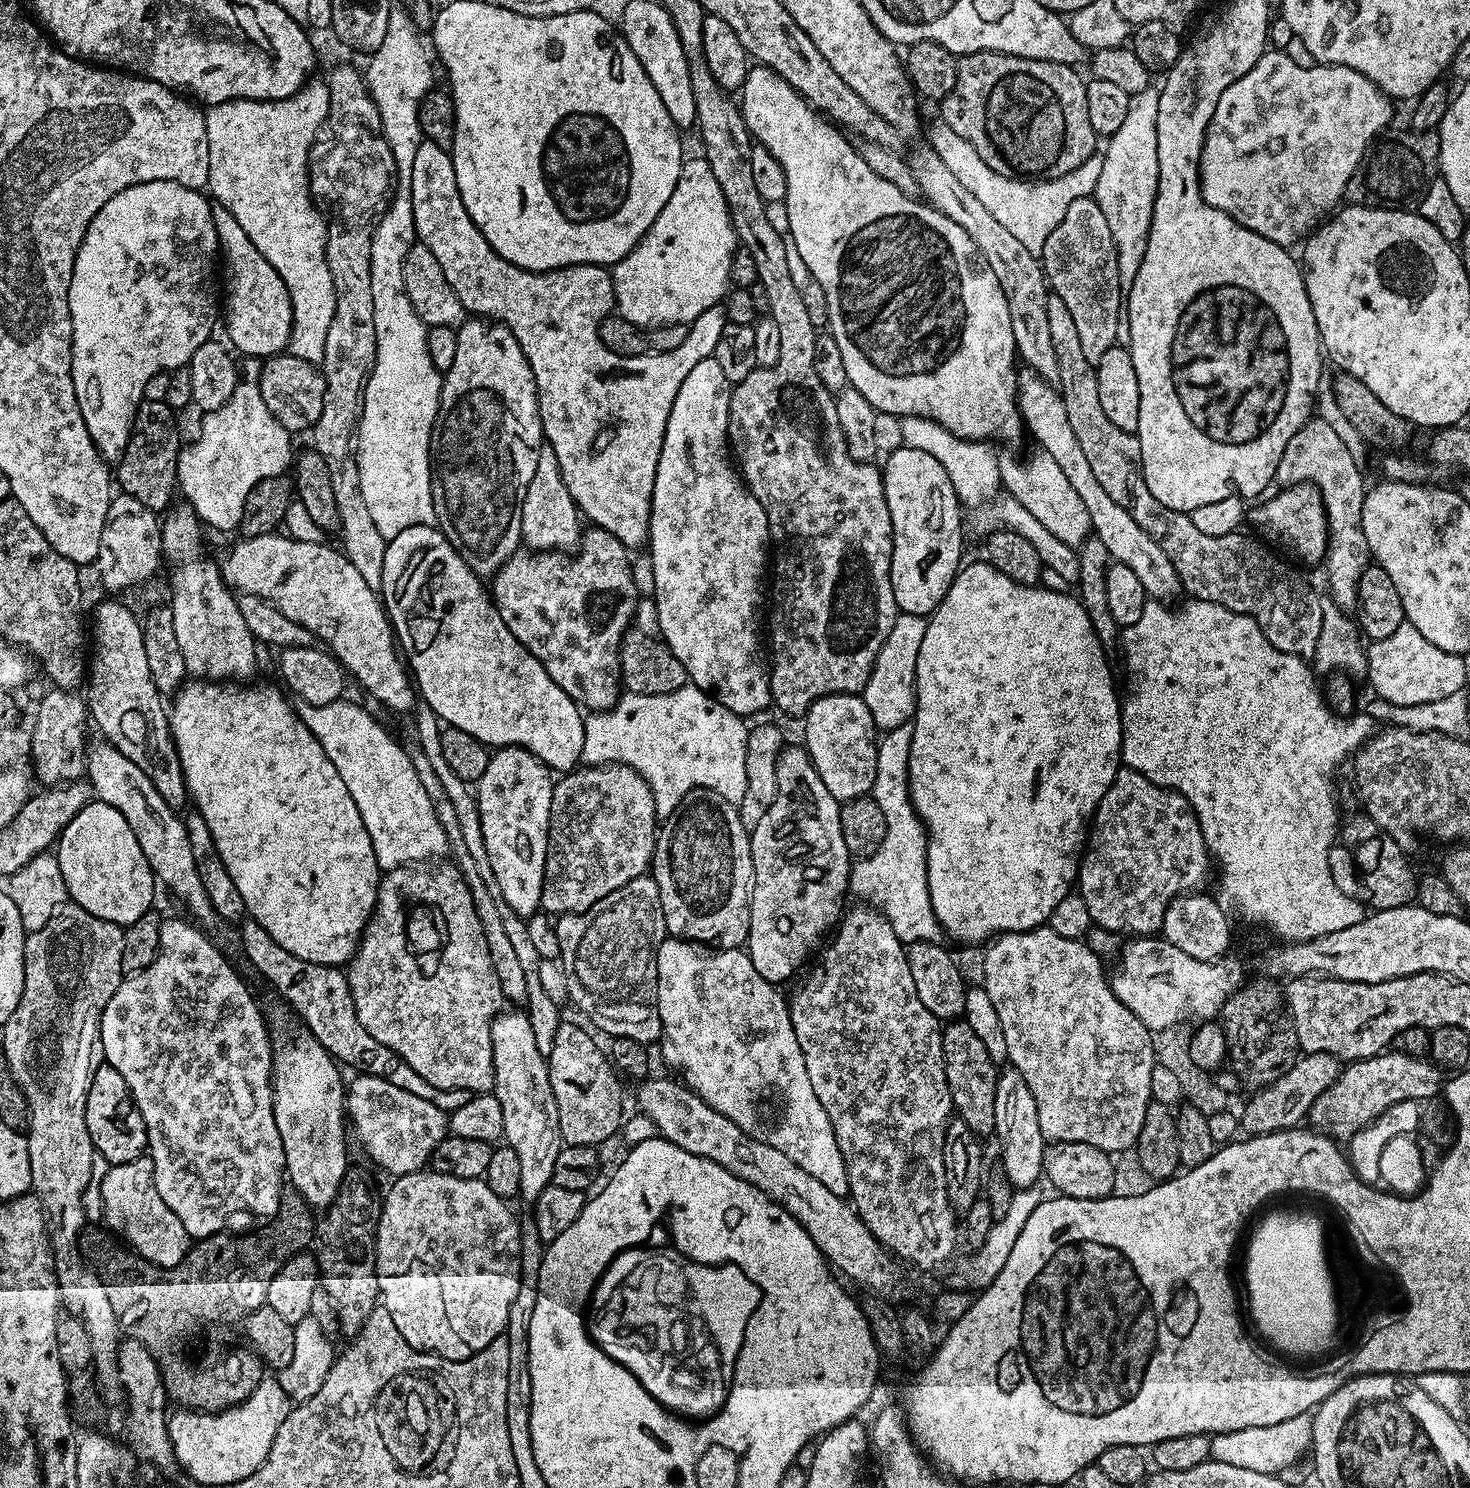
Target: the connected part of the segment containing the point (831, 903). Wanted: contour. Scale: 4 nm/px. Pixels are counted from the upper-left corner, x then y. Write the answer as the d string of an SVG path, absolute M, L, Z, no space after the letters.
M784 746L777 758L776 800L760 812L762 813L760 821L757 822L756 829L753 827L750 832L752 838L752 894L750 897L750 930L748 931L746 951L750 962L754 962L754 970L758 970L758 974L762 974L762 978L766 978L766 982L780 986L783 985L783 980L790 979L807 962L808 955L816 947L818 947L817 949L821 947L820 939L824 935L827 937L837 927L838 921L845 911L846 905L844 905L843 896L845 895L847 897L850 892L848 886L850 857L846 850L846 838L842 838L840 805L841 801L835 800L830 794L830 790L826 790L826 785L822 782L822 778L818 778L818 770L814 770L812 759L808 756L808 749L803 746L797 746L797 748Z

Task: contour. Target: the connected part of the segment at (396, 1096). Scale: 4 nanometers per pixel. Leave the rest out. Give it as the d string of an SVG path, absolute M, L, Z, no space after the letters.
M356 1074L346 1084L346 1114L356 1126L356 1134L364 1143L368 1156L380 1168L389 1172L389 1177L405 1176L411 1172L419 1172L429 1167L434 1150L450 1135L448 1127L449 1113L434 1102L426 1102L426 1098L418 1098L418 1094L410 1094L410 1090L402 1090L386 1082L386 1078Z

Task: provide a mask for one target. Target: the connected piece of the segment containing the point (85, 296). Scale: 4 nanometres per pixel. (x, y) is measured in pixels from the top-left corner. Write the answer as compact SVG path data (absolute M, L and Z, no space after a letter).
M159 180L158 182L142 182L114 194L98 214L90 222L86 234L82 238L82 246L74 258L74 270L70 278L70 322L72 323L72 377L74 378L74 394L78 398L78 410L82 410L82 418L86 422L86 430L90 430L90 438L100 452L100 456L109 465L119 464L126 446L130 442L132 423L141 400L144 399L146 382L160 372L171 372L174 368L182 368L188 360L208 340L213 339L212 327L218 324L218 292L216 296L216 272L218 276L218 253L220 239L214 226L212 204L209 197L201 189L187 188L178 182Z

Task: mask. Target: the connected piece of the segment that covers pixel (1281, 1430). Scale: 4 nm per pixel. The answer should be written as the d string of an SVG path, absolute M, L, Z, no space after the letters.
M1298 1414L1298 1418L1286 1418L1274 1426L1250 1426L1246 1430L1218 1432L1212 1436L1211 1459L1230 1462L1230 1466L1242 1466L1246 1470L1275 1472L1303 1461L1312 1447L1312 1416Z

